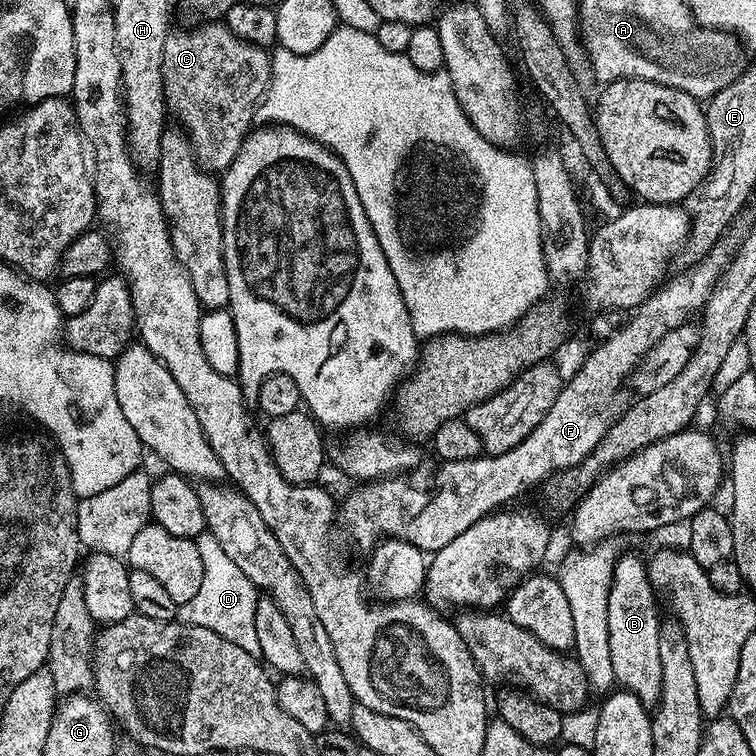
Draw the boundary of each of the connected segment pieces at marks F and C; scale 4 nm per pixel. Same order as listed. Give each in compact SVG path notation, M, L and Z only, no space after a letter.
M717 246L697 264L685 267L681 276L674 280L669 279L648 297L646 303L635 309L613 336L601 339L596 344L597 348L585 358L584 365L569 380L567 377L558 398L554 398L554 406L550 406L543 422L522 443L514 446L514 450L508 450L501 456L481 454L473 460L443 461L439 465L441 468L432 476L432 488L415 488L408 481L409 477L404 474L397 474L383 480L370 480L356 486L356 489L345 498L344 504L342 500L342 524L344 520L353 542L360 548L371 550L385 538L405 540L418 546L425 554L431 554L442 550L442 546L447 546L449 542L454 542L454 538L458 538L458 534L463 534L465 530L470 530L474 522L511 505L508 503L515 496L522 495L527 488L540 483L543 485L549 478L555 477L568 468L577 468L594 451L598 442L606 438L610 428L628 408L630 397L628 398L628 392L624 389L624 383L627 380L629 383L630 377L635 373L640 361L644 359L644 355L666 334L670 334L678 326L689 323L693 319L692 315L695 312L697 315L703 309L730 260L729 253L724 253L722 249L723 247Z
M200 22L197 28L184 28L181 32L169 31L166 46L162 46L162 86L167 111L177 116L179 127L184 129L196 161L206 172L223 173L238 150L242 150L244 139L253 131L256 107L264 98L264 91L272 80L272 58L265 49L254 46L238 34L234 34L222 22Z

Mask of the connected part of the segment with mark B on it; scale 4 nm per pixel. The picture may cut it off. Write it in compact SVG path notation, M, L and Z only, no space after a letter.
M625 551L617 558L613 572L613 584L609 594L609 640L611 665L615 674L615 683L623 691L637 696L646 706L655 706L662 694L662 654L658 651L658 638L662 615L656 609L657 589L652 587L648 577L648 565L645 557L635 556Z

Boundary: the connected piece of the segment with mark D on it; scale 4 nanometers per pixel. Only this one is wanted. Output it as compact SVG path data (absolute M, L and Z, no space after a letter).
M205 530L202 535L195 537L198 546L198 554L202 557L202 590L194 594L190 602L179 605L178 616L183 623L200 626L206 630L212 630L226 642L234 642L234 646L242 646L251 656L259 657L257 631L254 630L255 606L258 599L258 589L252 585L250 578L238 570L222 550L218 538Z

